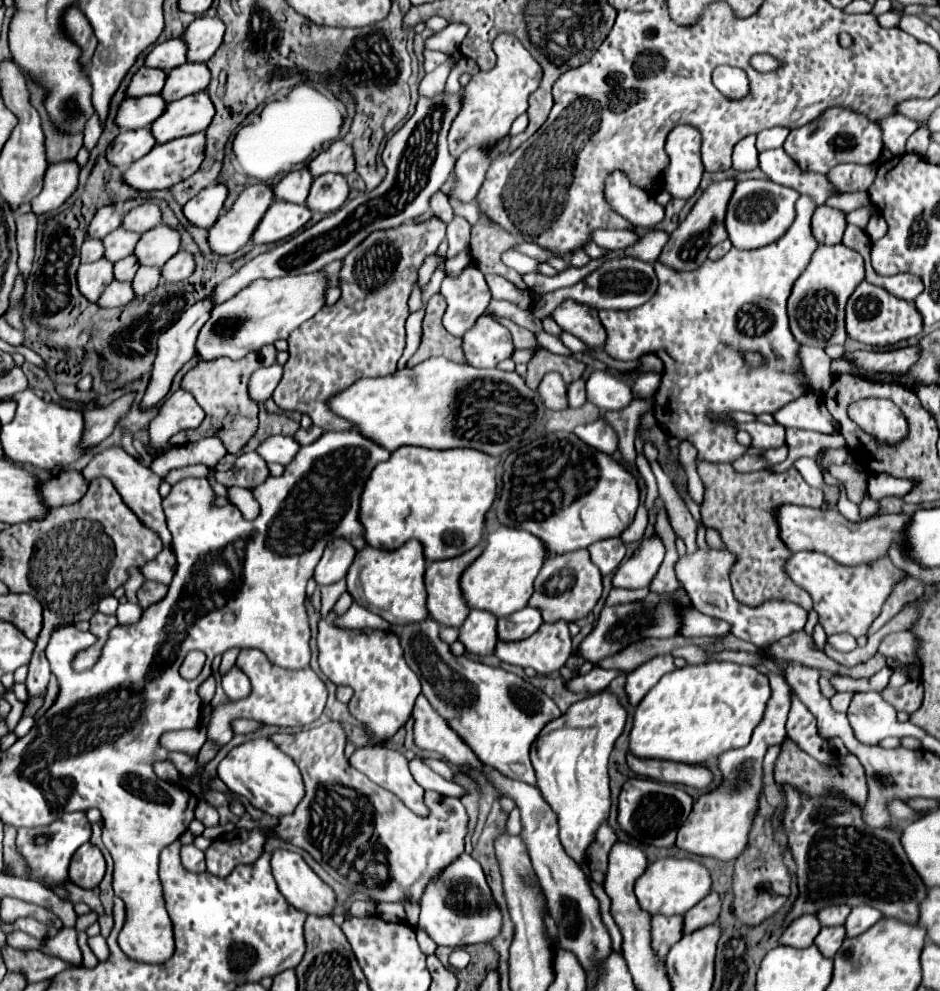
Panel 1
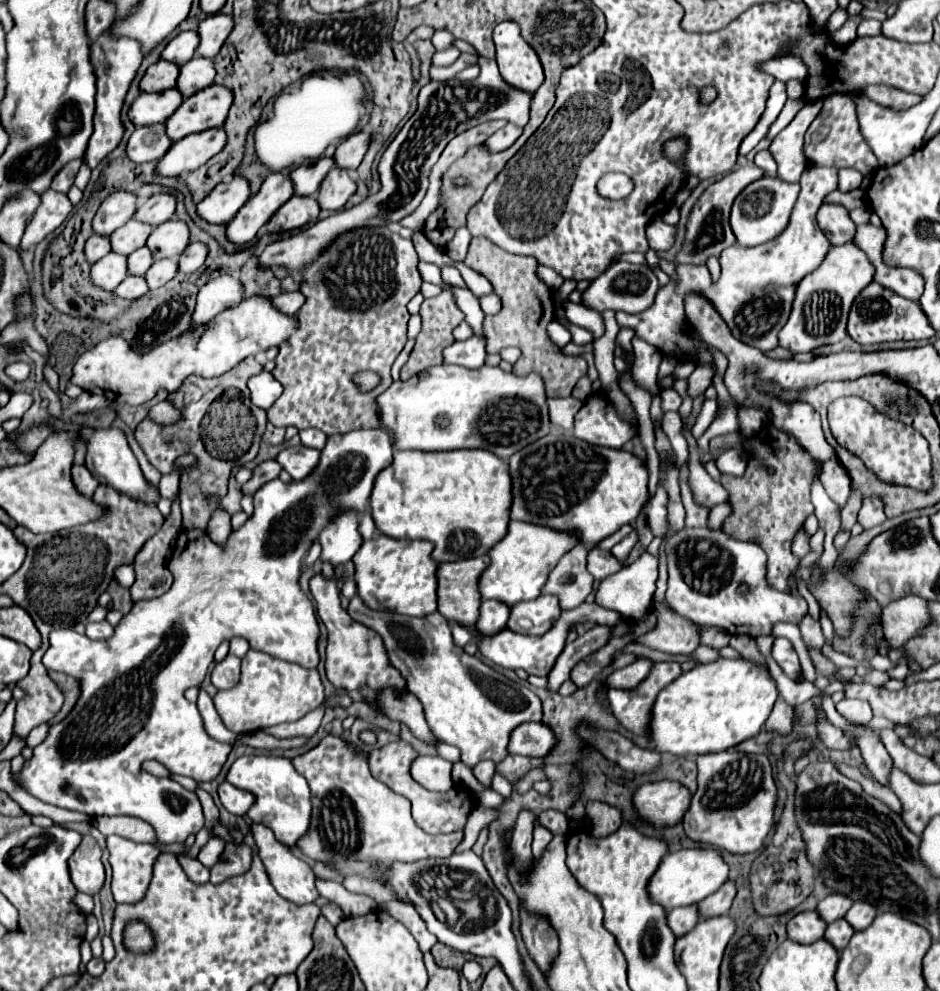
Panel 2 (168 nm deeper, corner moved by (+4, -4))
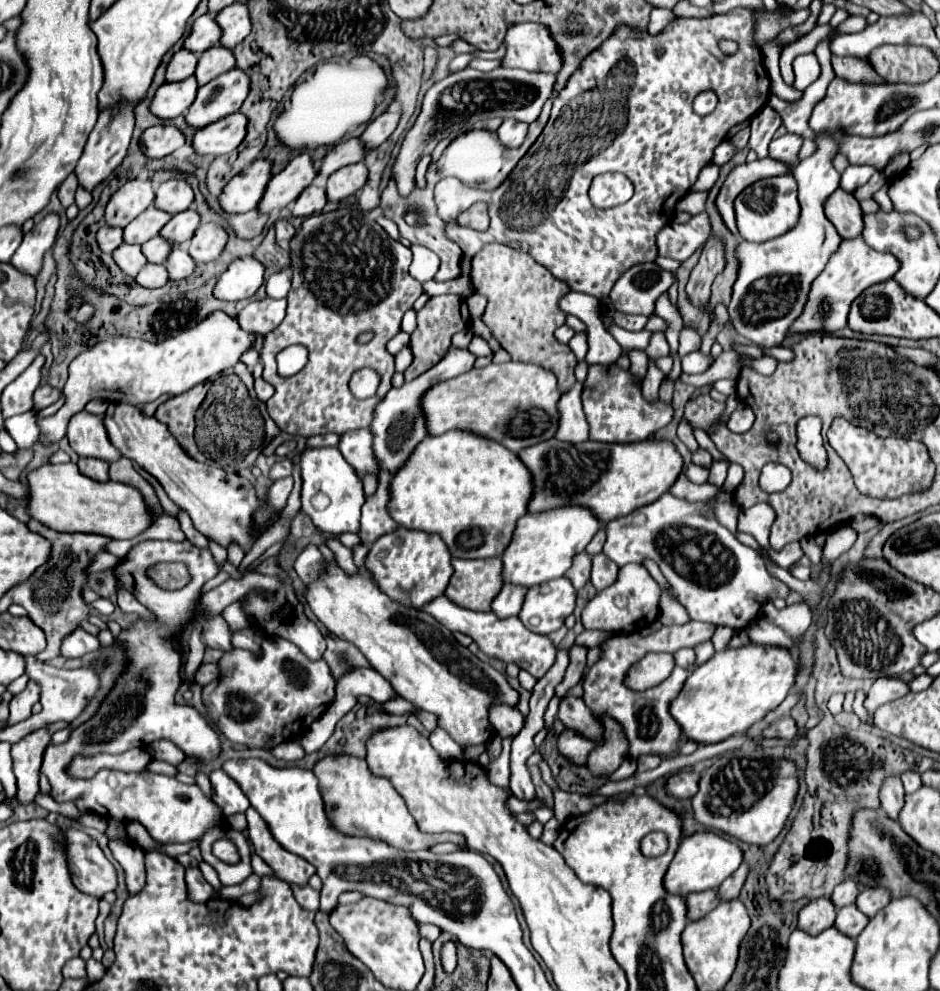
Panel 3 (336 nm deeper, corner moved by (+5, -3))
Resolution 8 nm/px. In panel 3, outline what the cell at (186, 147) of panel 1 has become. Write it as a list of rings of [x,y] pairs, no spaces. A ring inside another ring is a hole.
[[[243,113],[227,115],[203,129],[197,129],[193,137],[193,147],[203,155],[225,155],[241,145],[247,133],[247,117]]]

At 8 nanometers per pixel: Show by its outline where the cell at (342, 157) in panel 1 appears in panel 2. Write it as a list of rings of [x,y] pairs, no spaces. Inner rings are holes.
[[[368,130],[356,132],[352,136],[348,136],[338,148],[336,148],[336,168],[344,168],[344,170],[356,170],[368,150],[370,144],[370,134]]]

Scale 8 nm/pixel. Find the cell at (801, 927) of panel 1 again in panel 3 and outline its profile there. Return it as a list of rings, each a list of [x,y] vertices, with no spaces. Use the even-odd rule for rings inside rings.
[[[829,897],[813,899],[799,911],[799,929],[807,931],[809,935],[819,935],[823,929],[833,927],[835,923],[835,905],[831,905]]]

